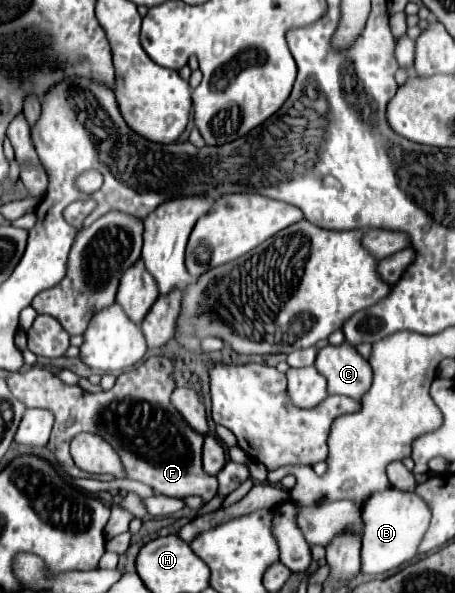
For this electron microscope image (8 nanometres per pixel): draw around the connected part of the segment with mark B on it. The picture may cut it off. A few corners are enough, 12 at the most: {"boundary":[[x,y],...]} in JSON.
{"boundary":[[389,487],[361,507],[361,573],[411,561],[431,511]]}

